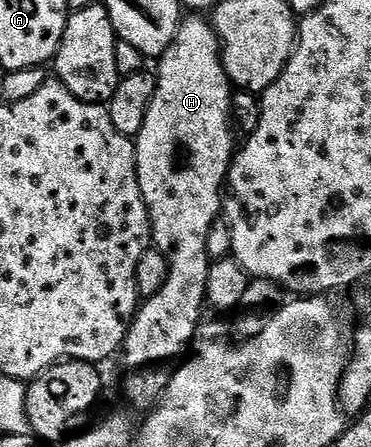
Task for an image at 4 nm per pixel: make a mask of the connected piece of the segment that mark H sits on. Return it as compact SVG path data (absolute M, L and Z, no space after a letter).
M187 18L180 22L169 49L158 56L159 71L155 75L153 101L145 113L145 125L141 125L138 135L133 139L137 177L151 218L151 237L168 266L165 285L136 310L131 328L127 331L127 339L121 348L121 360L127 370L123 375L123 395L142 413L150 412L159 402L171 380L173 364L184 358L196 338L195 330L199 327L199 314L205 308L207 278L212 265L212 260L207 257L209 229L224 210L223 187L225 191L233 156L237 151L237 143L235 147L235 139L231 136L233 84L223 68L219 39L215 35L214 26L208 20L207 23L203 20L206 18Z

